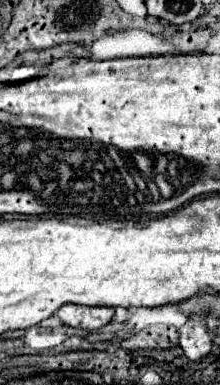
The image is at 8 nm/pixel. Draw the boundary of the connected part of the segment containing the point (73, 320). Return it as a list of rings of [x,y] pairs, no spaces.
[[[64,305],[56,313],[58,319],[70,327],[82,327],[88,331],[98,331],[106,323],[110,323],[114,309],[110,307],[84,307],[84,305]]]

